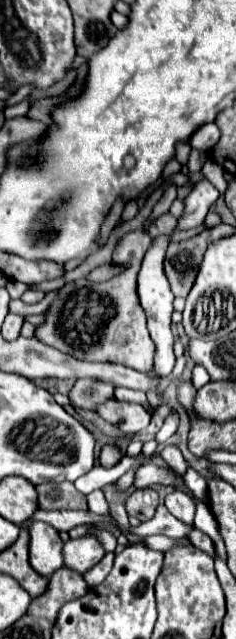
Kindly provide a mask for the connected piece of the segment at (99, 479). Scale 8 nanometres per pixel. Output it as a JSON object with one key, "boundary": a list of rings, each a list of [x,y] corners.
{"boundary":[[[139,453],[139,455],[135,455],[135,457],[125,455],[125,457],[121,459],[121,463],[115,465],[115,467],[111,467],[111,469],[105,469],[105,467],[97,467],[97,465],[95,465],[89,473],[85,473],[79,481],[75,481],[75,487],[77,487],[81,493],[87,495],[87,493],[91,493],[91,491],[95,491],[95,489],[103,489],[107,483],[113,483],[117,477],[125,475],[129,469],[139,467],[139,465],[147,465],[147,463],[153,463],[153,465],[157,465],[157,467],[165,469],[167,473],[171,473],[173,479],[177,481],[175,485],[181,487],[181,491],[185,491],[185,493],[189,493],[189,495],[193,497],[193,493],[185,487],[183,475],[179,475],[161,455],[145,455],[145,453]]]}

